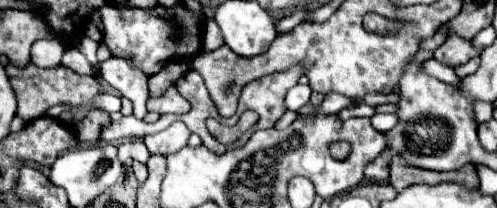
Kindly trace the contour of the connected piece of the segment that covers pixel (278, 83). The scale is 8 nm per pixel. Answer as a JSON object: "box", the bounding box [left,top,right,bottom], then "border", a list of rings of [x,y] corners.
{"box":[235,67,303,129],"border":[[[291,67],[281,73],[271,73],[261,79],[255,79],[247,83],[241,89],[241,99],[235,117],[239,117],[243,111],[251,109],[257,111],[259,121],[257,129],[269,129],[275,125],[275,121],[285,113],[285,93],[291,89],[299,77],[303,75],[301,67]]]}

